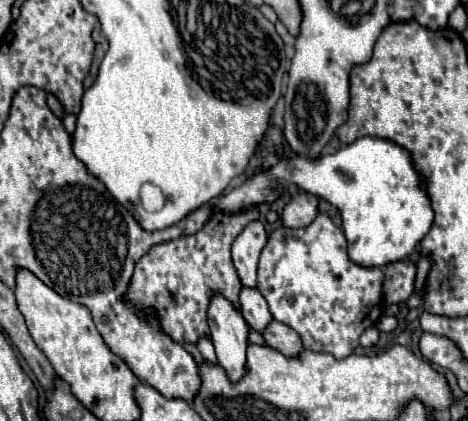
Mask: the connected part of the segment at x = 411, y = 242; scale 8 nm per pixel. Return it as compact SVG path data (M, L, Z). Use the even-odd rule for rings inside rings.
M371 136L359 138L335 154L321 156L319 160L303 156L281 158L275 166L259 170L253 178L247 178L233 190L225 192L217 200L215 210L235 214L263 202L271 204L285 192L281 182L295 184L297 188L321 196L339 208L343 222L341 228L349 242L349 258L365 268L379 268L405 260L433 224L433 210L421 186L421 176L411 164L409 152L395 142ZM345 174L351 174L353 180L345 182Z

